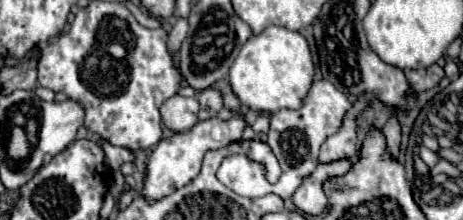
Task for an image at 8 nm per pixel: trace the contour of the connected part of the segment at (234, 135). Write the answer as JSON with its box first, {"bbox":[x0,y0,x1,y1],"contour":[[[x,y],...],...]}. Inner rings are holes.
{"bbox":[140,115,246,201],"contour":[[[234,115],[228,121],[214,117],[214,119],[198,121],[192,129],[188,129],[184,133],[176,133],[168,139],[162,139],[148,159],[148,171],[146,171],[146,179],[144,179],[144,187],[142,187],[140,195],[146,197],[148,201],[156,201],[164,195],[170,195],[178,187],[184,187],[200,173],[202,159],[204,159],[206,151],[220,149],[220,147],[226,147],[234,141],[240,141],[244,127],[246,127],[244,115]]]}

